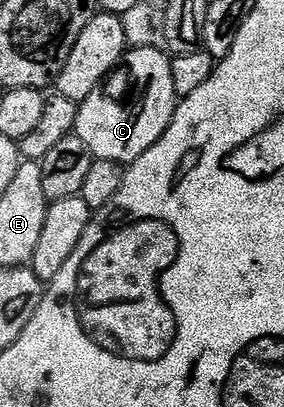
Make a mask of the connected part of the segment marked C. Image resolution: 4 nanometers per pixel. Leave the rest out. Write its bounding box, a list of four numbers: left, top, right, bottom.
[75,47,178,163]

